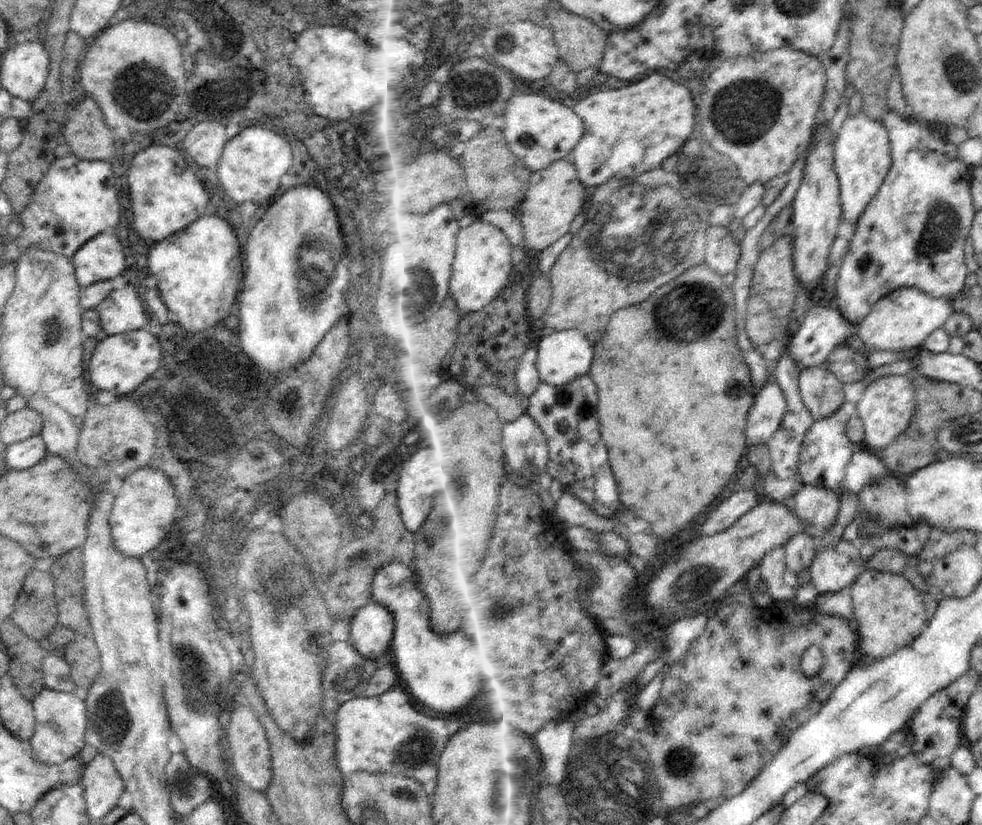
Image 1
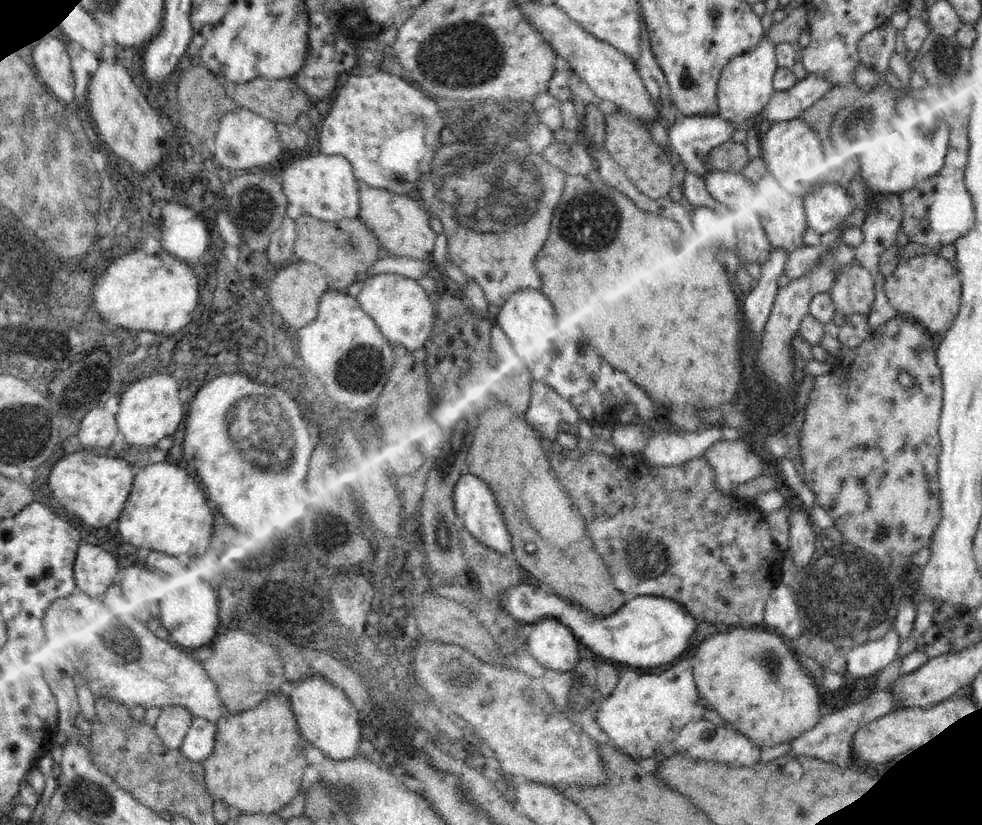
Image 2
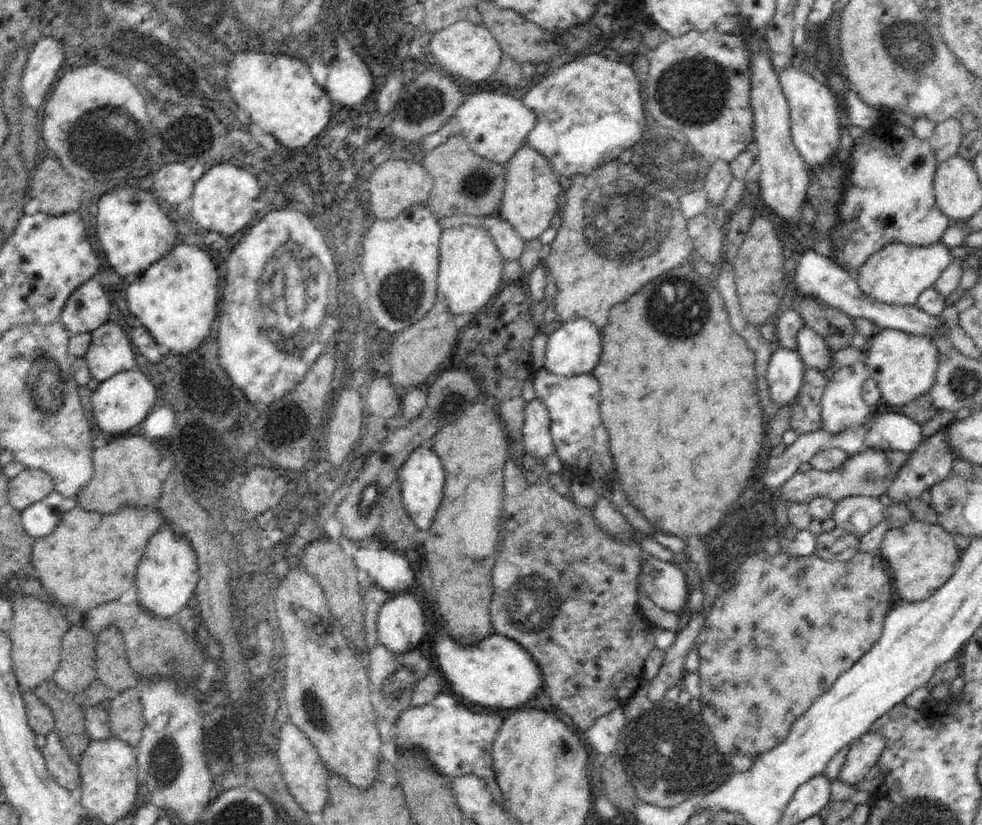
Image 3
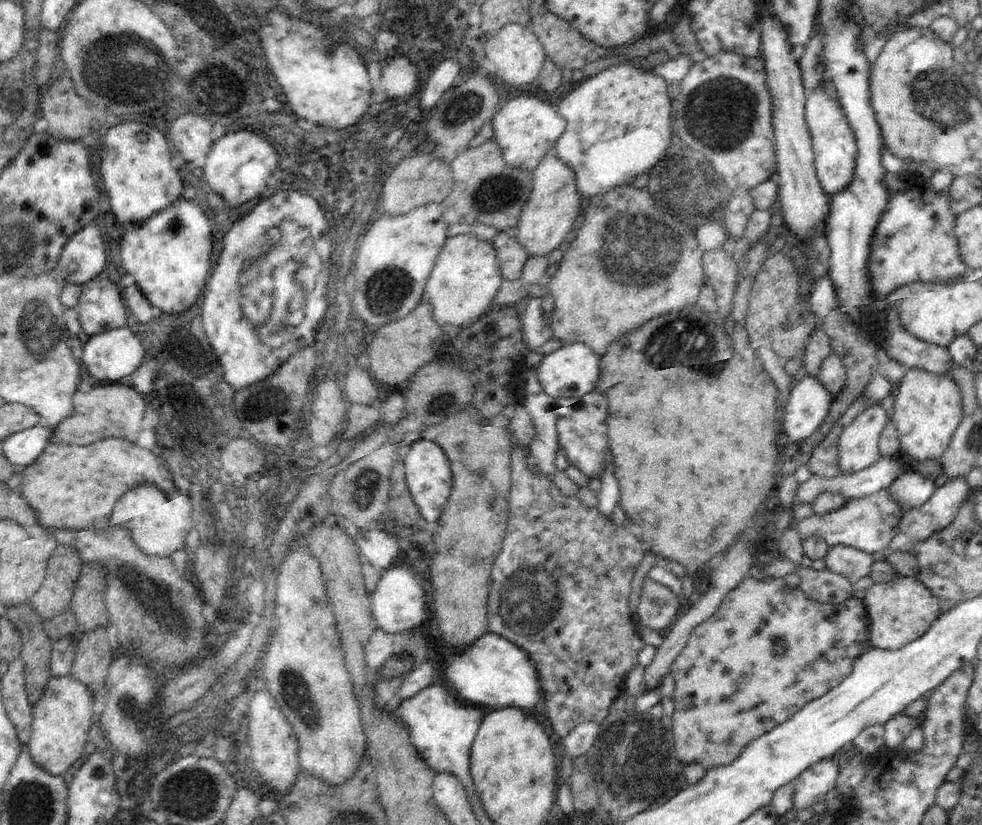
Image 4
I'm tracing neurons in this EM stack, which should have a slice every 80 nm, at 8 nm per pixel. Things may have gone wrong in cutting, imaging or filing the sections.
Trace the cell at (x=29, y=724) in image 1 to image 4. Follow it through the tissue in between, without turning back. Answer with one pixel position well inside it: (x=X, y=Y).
(x=14, y=689)

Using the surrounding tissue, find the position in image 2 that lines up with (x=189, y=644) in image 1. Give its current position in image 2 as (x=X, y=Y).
(x=443, y=782)

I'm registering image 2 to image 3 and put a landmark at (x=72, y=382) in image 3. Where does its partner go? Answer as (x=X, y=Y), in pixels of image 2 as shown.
(x=136, y=623)

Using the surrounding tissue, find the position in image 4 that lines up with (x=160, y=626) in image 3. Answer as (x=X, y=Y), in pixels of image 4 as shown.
(x=151, y=563)

